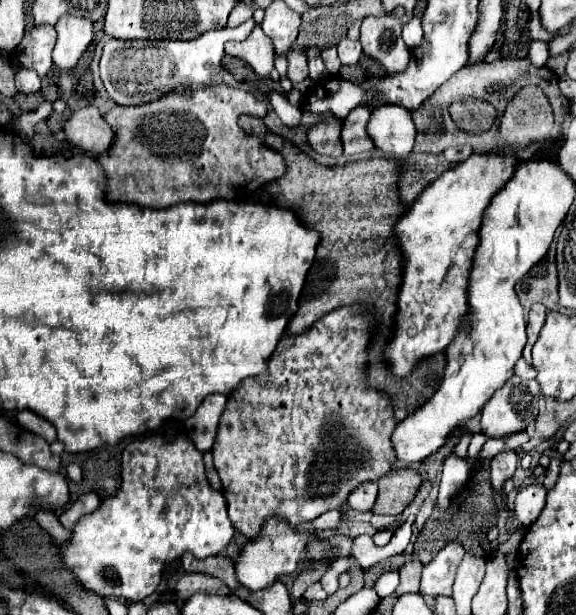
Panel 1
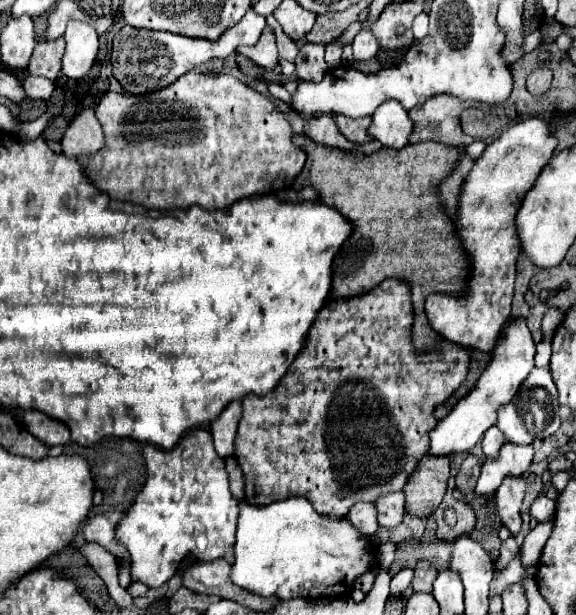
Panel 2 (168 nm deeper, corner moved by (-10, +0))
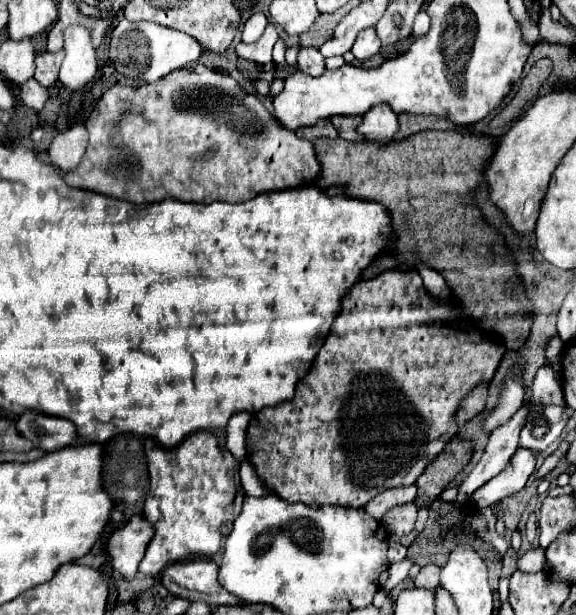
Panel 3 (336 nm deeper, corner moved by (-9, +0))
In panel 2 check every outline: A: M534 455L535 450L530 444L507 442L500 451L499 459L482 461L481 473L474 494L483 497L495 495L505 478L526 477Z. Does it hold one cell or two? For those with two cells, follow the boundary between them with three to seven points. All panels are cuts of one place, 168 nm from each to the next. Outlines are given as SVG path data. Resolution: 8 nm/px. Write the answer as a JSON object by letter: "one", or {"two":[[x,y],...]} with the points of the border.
{"A":"one"}

